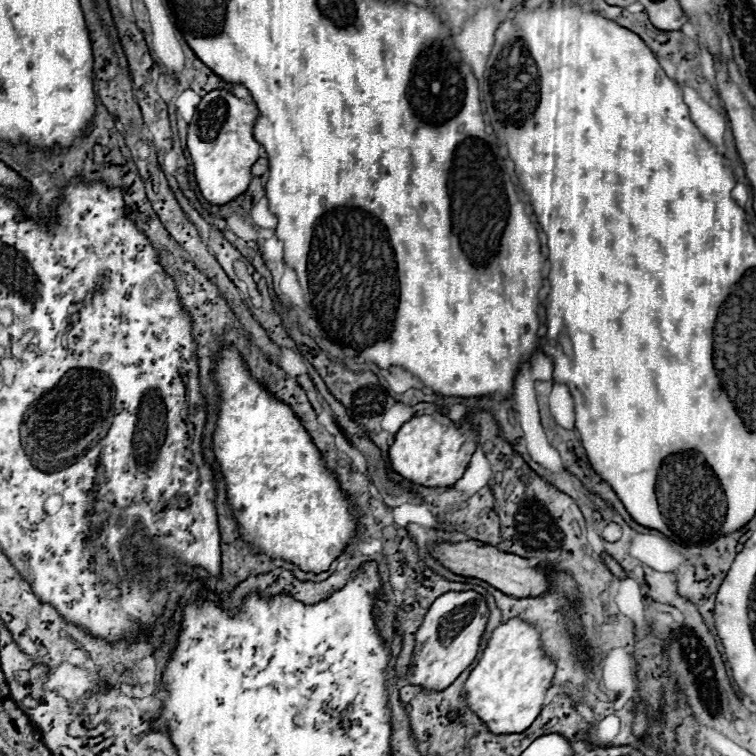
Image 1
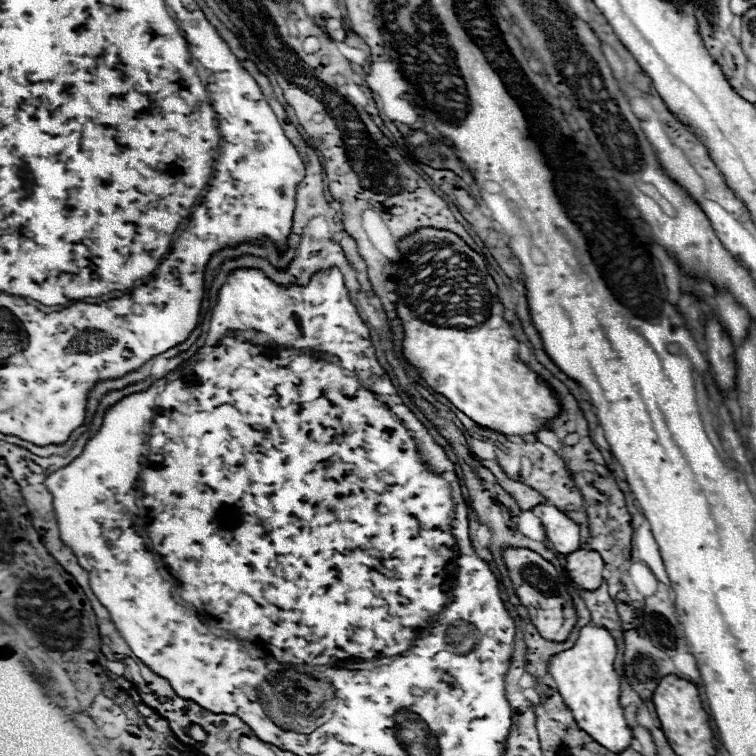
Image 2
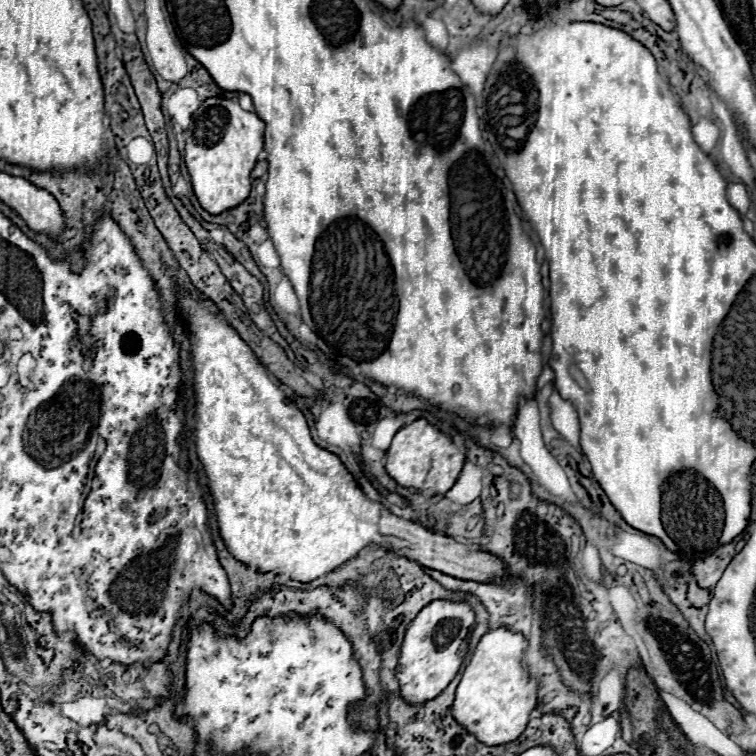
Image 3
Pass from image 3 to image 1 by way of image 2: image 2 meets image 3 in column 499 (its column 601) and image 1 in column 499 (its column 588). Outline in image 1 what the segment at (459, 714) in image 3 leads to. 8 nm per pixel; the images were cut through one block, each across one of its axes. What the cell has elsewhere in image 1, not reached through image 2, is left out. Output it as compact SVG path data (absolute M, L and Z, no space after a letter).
M514 618L500 624L484 648L482 658L464 684L468 708L488 726L492 734L518 734L536 720L550 688L556 664L540 650L540 634L534 626Z

